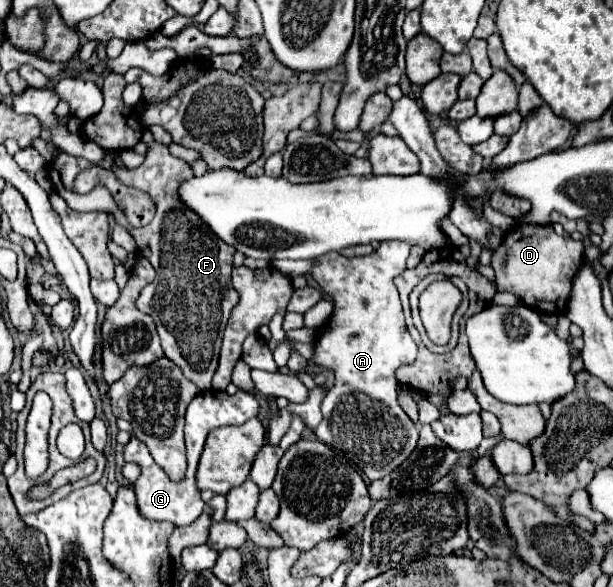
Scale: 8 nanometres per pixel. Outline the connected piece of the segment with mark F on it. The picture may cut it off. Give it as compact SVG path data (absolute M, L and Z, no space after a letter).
M144 129L144 141L148 145L148 155L146 155L144 165L136 169L126 169L116 163L114 151L106 151L106 157L98 165L110 167L122 183L136 187L152 197L156 205L156 215L154 215L154 221L150 221L148 225L140 229L130 227L124 213L120 211L120 207L114 203L112 195L104 187L102 187L102 193L86 193L86 195L78 195L70 189L72 187L70 179L74 179L74 175L78 175L82 169L92 167L92 163L86 159L60 153L54 159L54 163L50 163L54 191L68 203L68 207L76 211L110 211L110 215L114 215L114 221L126 227L126 231L134 237L138 251L158 271L156 273L158 277L150 285L146 285L140 297L136 299L136 309L152 315L152 319L156 321L164 355L174 365L178 365L184 377L190 379L200 391L210 391L210 381L218 367L222 333L224 333L230 309L238 303L236 291L228 291L228 311L222 311L236 249L222 243L222 239L218 239L198 219L198 215L194 215L188 207L182 207L182 203L178 203L178 195L174 195L174 191L178 189L178 183L192 177L190 165L174 157L166 145L156 143L148 129Z

